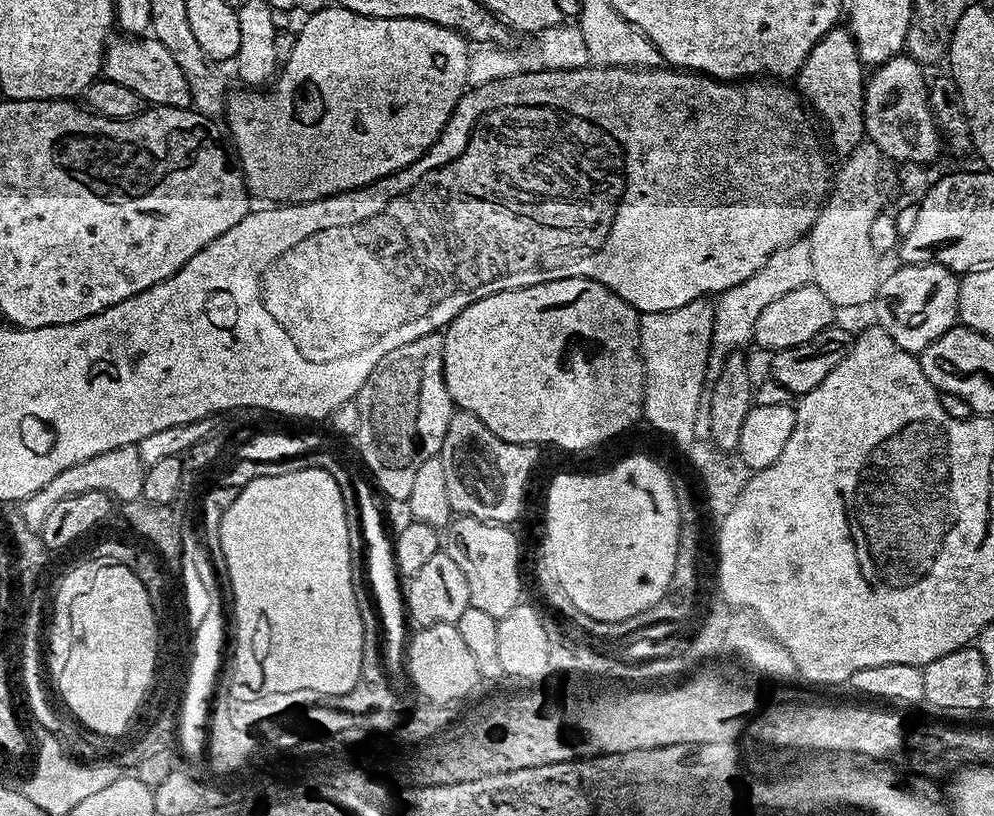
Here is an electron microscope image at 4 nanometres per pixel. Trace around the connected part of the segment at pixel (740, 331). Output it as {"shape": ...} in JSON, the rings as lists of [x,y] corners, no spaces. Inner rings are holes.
{"shape":[[[807,239],[796,240],[793,244],[788,244],[774,254],[770,254],[766,266],[762,266],[762,270],[758,270],[738,286],[719,293],[715,297],[712,306],[714,326],[712,327],[712,345],[708,351],[709,361],[722,362],[731,352],[743,347],[744,336],[745,340],[751,337],[752,327],[758,314],[762,314],[762,310],[766,310],[766,306],[770,306],[770,302],[774,302],[774,298],[778,298],[782,294],[790,294],[790,290],[798,290],[798,286],[811,283],[812,263]]]}

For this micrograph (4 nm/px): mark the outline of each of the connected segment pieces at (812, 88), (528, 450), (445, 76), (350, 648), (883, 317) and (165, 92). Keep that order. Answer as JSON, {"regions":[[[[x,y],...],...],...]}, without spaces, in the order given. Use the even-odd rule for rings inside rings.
{"regions":[[[[844,26],[832,28],[820,39],[794,77],[795,91],[802,97],[810,112],[812,107],[813,114],[820,119],[820,124],[828,135],[828,144],[837,152],[837,157],[848,156],[854,146],[865,143],[865,83],[866,65],[860,61],[852,34]]],[[[453,411],[439,455],[446,470],[446,498],[450,498],[453,513],[488,520],[492,524],[515,525],[515,520],[524,508],[524,491],[528,488],[528,475],[536,464],[536,452],[533,445],[508,444],[498,438],[473,412]]],[[[329,6],[321,12],[313,12],[307,17],[301,30],[298,30],[290,60],[279,69],[274,83],[267,90],[242,90],[237,96],[227,97],[226,119],[232,127],[232,140],[236,143],[236,152],[240,155],[238,167],[251,191],[265,196],[268,202],[307,202],[383,180],[406,168],[425,152],[440,137],[440,131],[448,124],[452,112],[468,84],[468,61],[470,59],[469,41],[455,32],[453,28],[443,28],[429,20],[415,20],[401,16],[398,20],[381,16],[363,16],[348,8]]],[[[311,466],[303,467],[298,469],[297,472],[286,470],[282,474],[278,474],[278,478],[251,480],[246,487],[237,491],[234,502],[230,502],[230,510],[226,510],[226,514],[220,523],[218,552],[219,555],[224,555],[224,564],[228,567],[228,584],[232,587],[232,612],[236,615],[236,649],[232,652],[230,675],[236,680],[241,680],[243,684],[252,684],[252,688],[268,688],[271,692],[288,692],[288,688],[324,688],[324,692],[333,692],[336,697],[345,696],[350,690],[354,690],[354,686],[360,680],[360,668],[364,664],[364,659],[362,658],[362,650],[364,649],[362,618],[358,614],[358,602],[354,602],[354,586],[350,578],[350,537],[346,535],[346,506],[342,502],[342,490],[338,490],[338,482],[334,482],[334,478],[330,478],[330,474],[326,474],[326,470]]],[[[904,264],[897,272],[892,272],[883,277],[882,300],[884,304],[877,303],[875,323],[902,350],[913,354],[919,354],[930,346],[942,334],[957,327],[958,313],[960,310],[960,280],[957,273],[949,268],[943,268],[941,264]]],[[[116,38],[109,39],[104,49],[103,79],[130,86],[134,94],[144,100],[145,105],[161,108],[187,108],[192,103],[182,69],[174,62],[173,55],[153,38]]]]}

